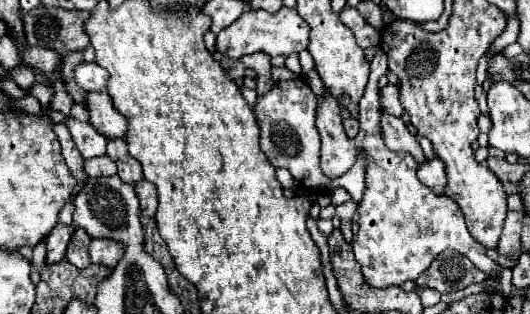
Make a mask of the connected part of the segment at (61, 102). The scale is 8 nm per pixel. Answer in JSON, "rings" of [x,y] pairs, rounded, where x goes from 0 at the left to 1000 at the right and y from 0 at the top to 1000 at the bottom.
{"rings":[[[102,252],[98,271],[102,271],[104,299],[96,315],[94,341],[102,354],[119,360],[125,373],[134,369],[138,318],[126,296],[125,277],[121,264],[117,264],[117,252]]]}

